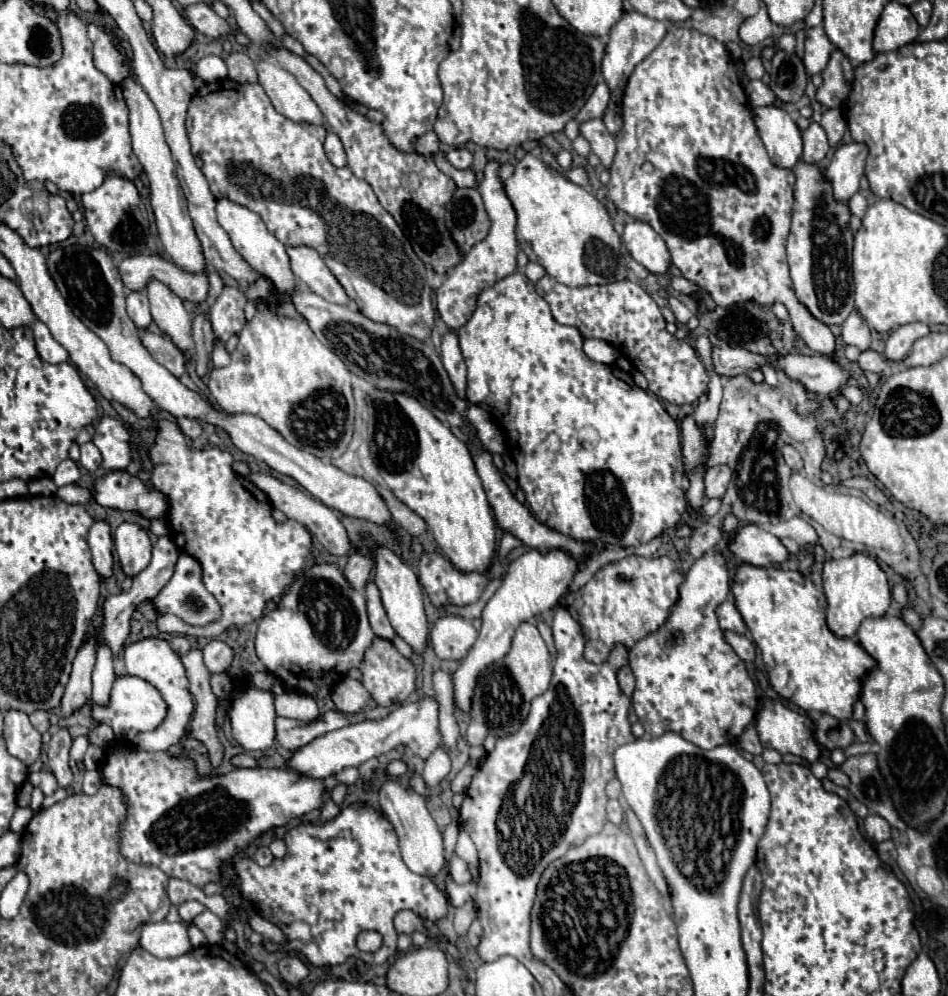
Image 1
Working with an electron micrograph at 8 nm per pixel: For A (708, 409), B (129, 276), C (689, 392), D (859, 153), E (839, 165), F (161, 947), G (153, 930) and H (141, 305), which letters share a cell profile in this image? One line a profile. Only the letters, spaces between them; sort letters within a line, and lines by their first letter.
A
B
C
D E
F G
H

